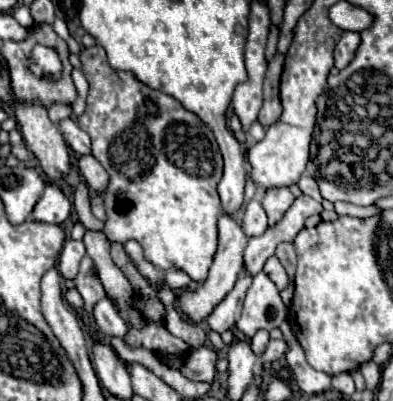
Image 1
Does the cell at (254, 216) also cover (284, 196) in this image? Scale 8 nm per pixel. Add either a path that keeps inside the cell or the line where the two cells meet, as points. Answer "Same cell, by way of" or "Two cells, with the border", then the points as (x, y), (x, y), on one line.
Two cells, with the border (260, 198), (262, 206), (264, 207), (264, 210), (267, 214), (267, 223), (269, 227)

